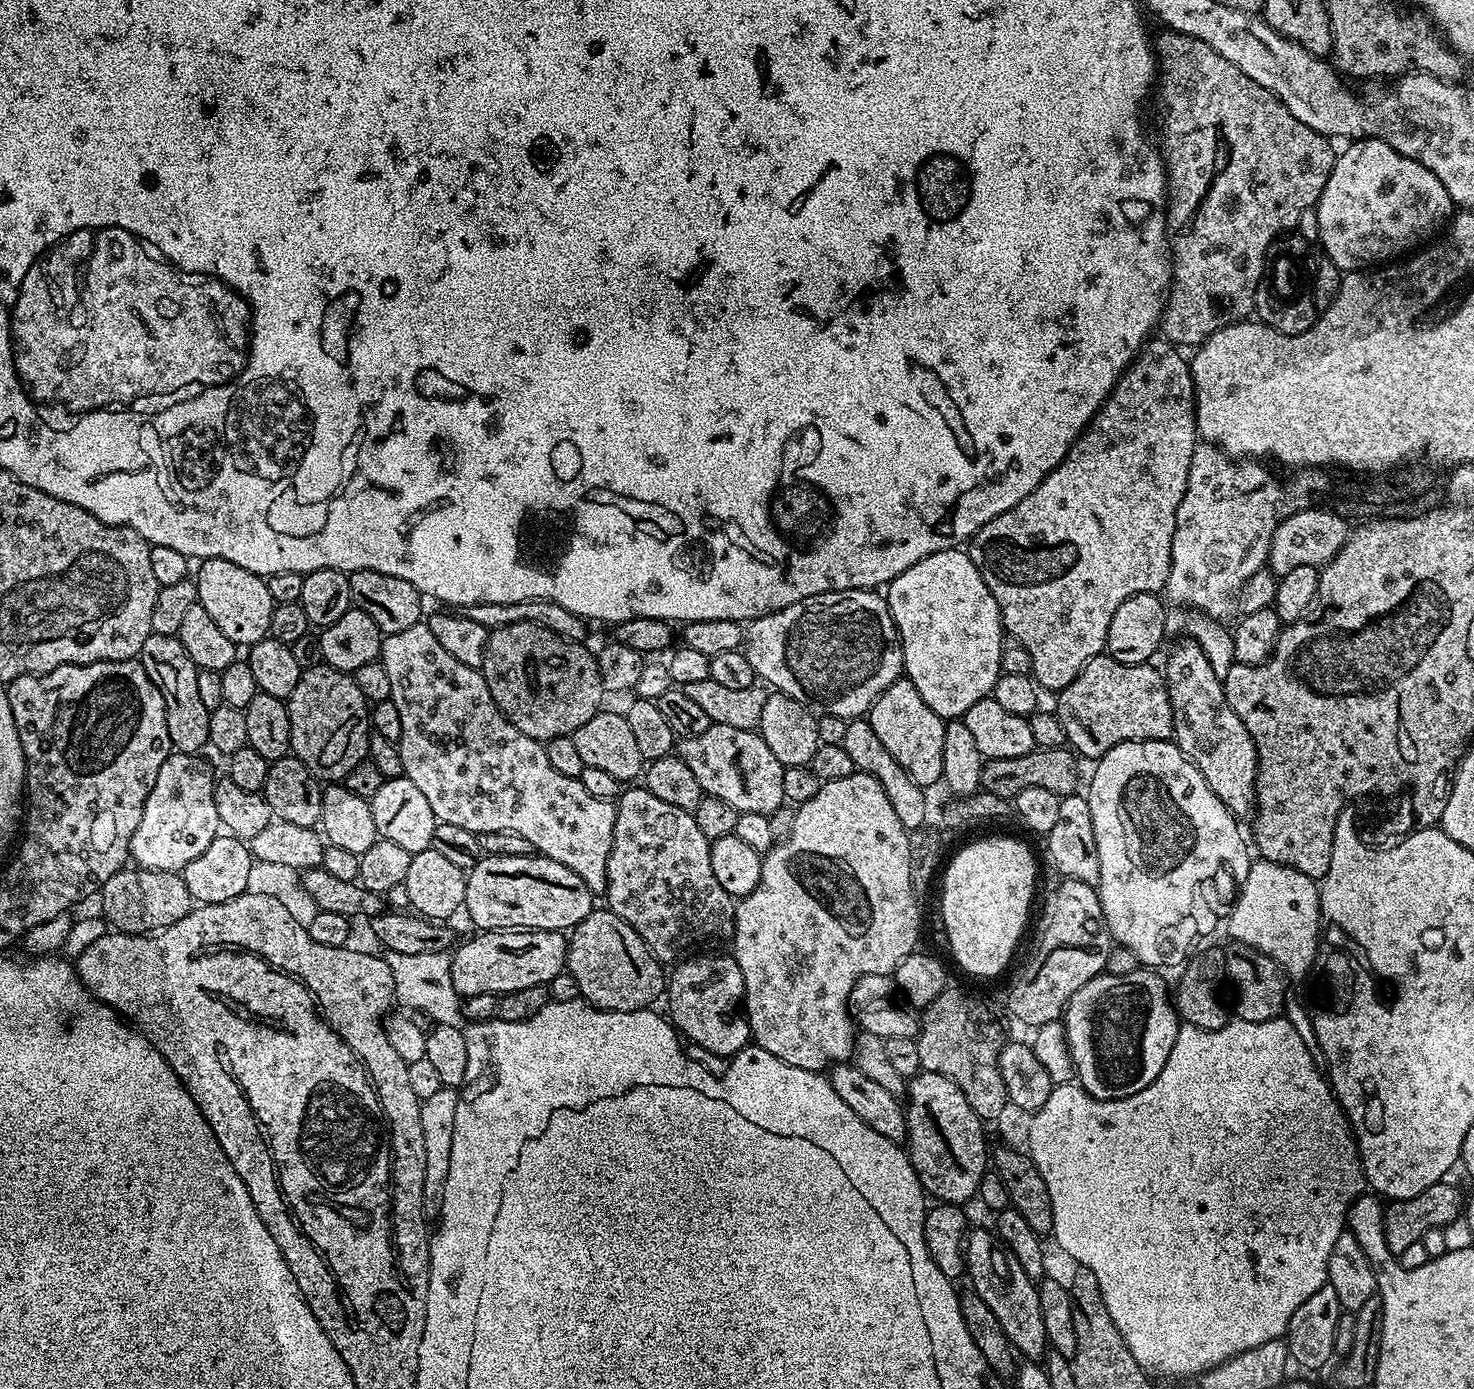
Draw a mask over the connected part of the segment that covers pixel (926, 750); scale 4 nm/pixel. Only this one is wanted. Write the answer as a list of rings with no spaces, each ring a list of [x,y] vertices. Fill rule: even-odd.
[[[907,678],[895,680],[872,703],[866,719],[874,726],[874,734],[882,741],[882,746],[892,755],[892,758],[902,766],[902,770],[914,783],[921,786],[941,783],[942,770],[942,738],[944,737],[945,721],[941,720],[926,702],[922,702],[922,694]]]

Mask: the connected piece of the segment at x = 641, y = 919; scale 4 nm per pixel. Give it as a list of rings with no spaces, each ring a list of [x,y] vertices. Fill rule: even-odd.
[[[628,786],[621,791],[615,801],[616,817],[614,818],[614,842],[610,848],[610,858],[608,859],[608,887],[606,889],[606,906],[618,918],[622,918],[630,925],[637,934],[646,942],[646,946],[656,955],[656,959],[665,966],[675,965],[701,950],[716,950],[719,944],[727,945],[734,934],[734,918],[736,917],[736,900],[722,890],[718,878],[714,875],[714,865],[711,862],[712,841],[702,834],[698,826],[695,815],[686,810],[678,810],[678,806],[670,806],[670,802],[662,802],[662,798],[657,798],[655,794],[650,794],[650,790],[643,786]]]

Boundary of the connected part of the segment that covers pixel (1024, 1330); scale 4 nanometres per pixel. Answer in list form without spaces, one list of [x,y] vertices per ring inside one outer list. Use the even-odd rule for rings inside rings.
[[[973,1229],[965,1241],[965,1267],[972,1280],[972,1290],[992,1309],[1013,1349],[1027,1361],[1043,1359],[1048,1339],[1038,1301],[1038,1286],[1025,1274],[1012,1252],[989,1229]]]

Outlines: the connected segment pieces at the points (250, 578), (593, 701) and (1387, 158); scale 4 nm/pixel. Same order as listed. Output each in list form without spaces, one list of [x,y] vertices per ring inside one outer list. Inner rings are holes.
[[[222,558],[200,560],[198,566],[200,569],[194,572],[196,599],[206,614],[214,618],[226,638],[237,646],[251,646],[265,639],[274,607],[267,579],[250,570],[242,570],[242,566],[234,566],[234,562],[226,562]]]
[[[525,620],[502,624],[489,631],[482,669],[486,686],[490,686],[490,694],[500,713],[514,726],[518,726],[522,734],[541,742],[559,736],[571,736],[578,726],[586,726],[586,722],[590,722],[590,718],[601,711],[603,704],[600,703],[606,698],[606,691],[602,674],[599,673],[597,653],[584,647],[588,646],[562,638],[541,624],[531,624]]]
[[[1354,140],[1347,147],[1344,153],[1341,151],[1337,155],[1335,166],[1332,167],[1330,178],[1327,179],[1316,207],[1319,243],[1324,246],[1323,253],[1327,259],[1332,260],[1341,273],[1395,261],[1419,249],[1425,243],[1423,240],[1434,235],[1443,224],[1445,227],[1446,221],[1454,212],[1452,198],[1447,193],[1446,186],[1426,166],[1394,150],[1385,140]]]

